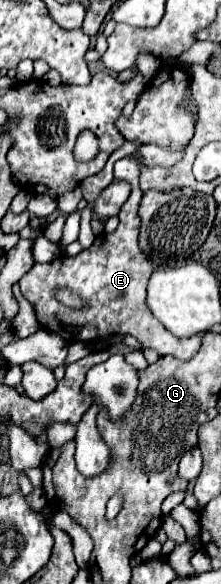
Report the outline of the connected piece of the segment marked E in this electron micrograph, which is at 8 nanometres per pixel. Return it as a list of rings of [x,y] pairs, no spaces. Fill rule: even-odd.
[[[142,145],[138,147],[132,155],[116,161],[114,165],[114,179],[128,179],[128,183],[132,183],[132,193],[128,197],[128,201],[122,205],[118,215],[130,215],[130,219],[122,219],[120,217],[120,225],[116,229],[116,239],[112,235],[98,235],[92,243],[90,249],[84,249],[80,255],[76,257],[58,257],[52,263],[36,263],[20,281],[20,293],[24,295],[24,299],[30,301],[30,305],[34,307],[36,319],[40,323],[42,329],[46,331],[54,331],[64,339],[64,329],[66,333],[70,333],[68,327],[72,329],[84,329],[90,327],[96,333],[72,333],[72,337],[76,337],[74,341],[82,341],[82,343],[94,343],[98,341],[98,337],[110,337],[116,333],[126,333],[136,337],[142,343],[142,349],[150,348],[156,350],[160,355],[174,355],[178,359],[190,359],[202,341],[202,335],[192,335],[192,337],[176,337],[172,335],[166,327],[162,327],[162,323],[158,323],[150,311],[146,311],[144,299],[146,299],[146,279],[150,277],[150,271],[154,271],[154,265],[150,259],[146,259],[146,255],[142,253],[142,249],[138,247],[138,229],[140,229],[140,219],[138,219],[138,207],[142,201],[142,189],[138,183],[140,177],[140,165],[146,167],[154,167],[154,165],[174,165],[184,151],[162,151],[154,145]],[[58,285],[66,285],[70,289],[74,289],[86,303],[88,309],[86,311],[70,311],[64,305],[60,305],[54,297],[52,297],[52,289]]]

